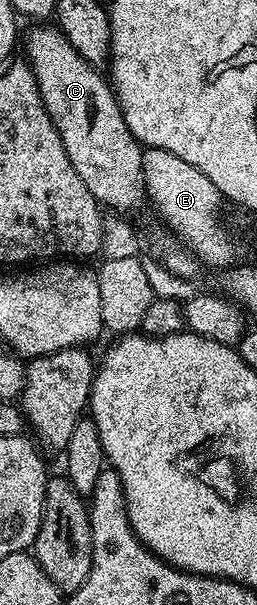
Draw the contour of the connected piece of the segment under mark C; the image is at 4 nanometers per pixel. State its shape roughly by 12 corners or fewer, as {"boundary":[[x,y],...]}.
{"boundary":[[54,24],[25,31],[40,100],[103,207],[146,198],[111,83]]}

